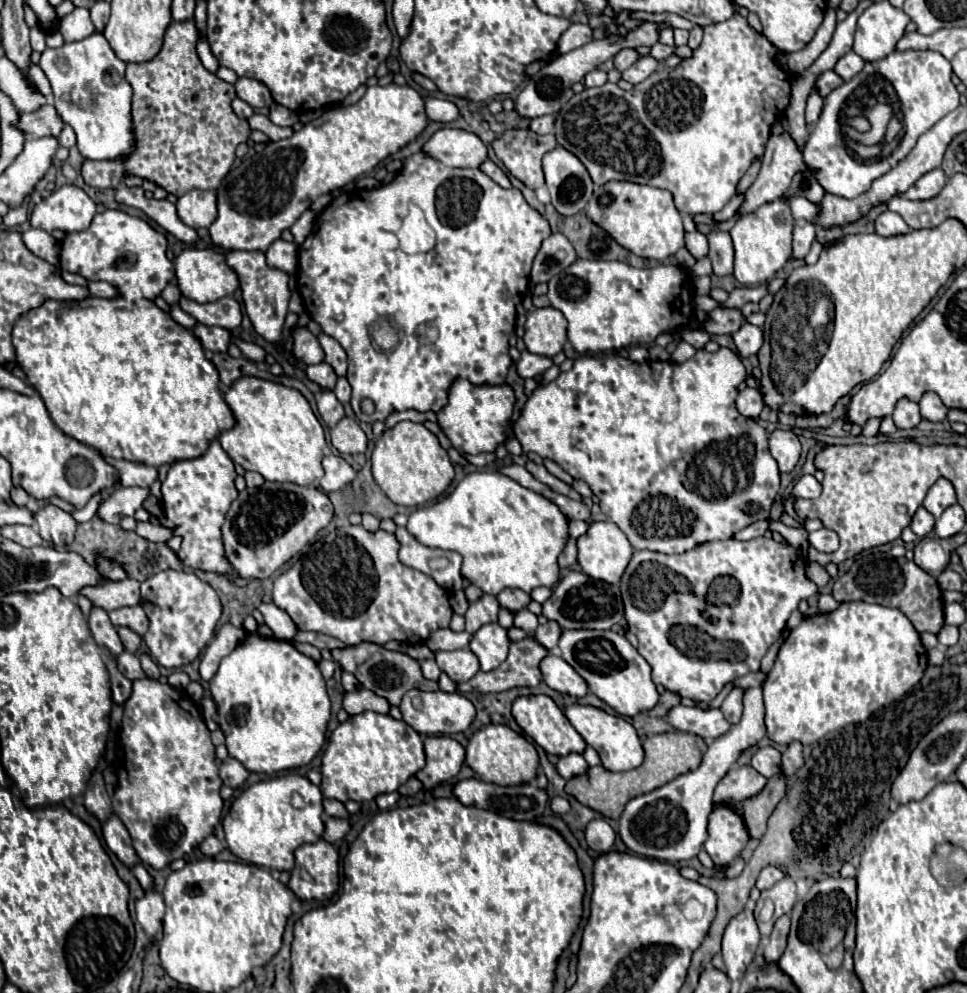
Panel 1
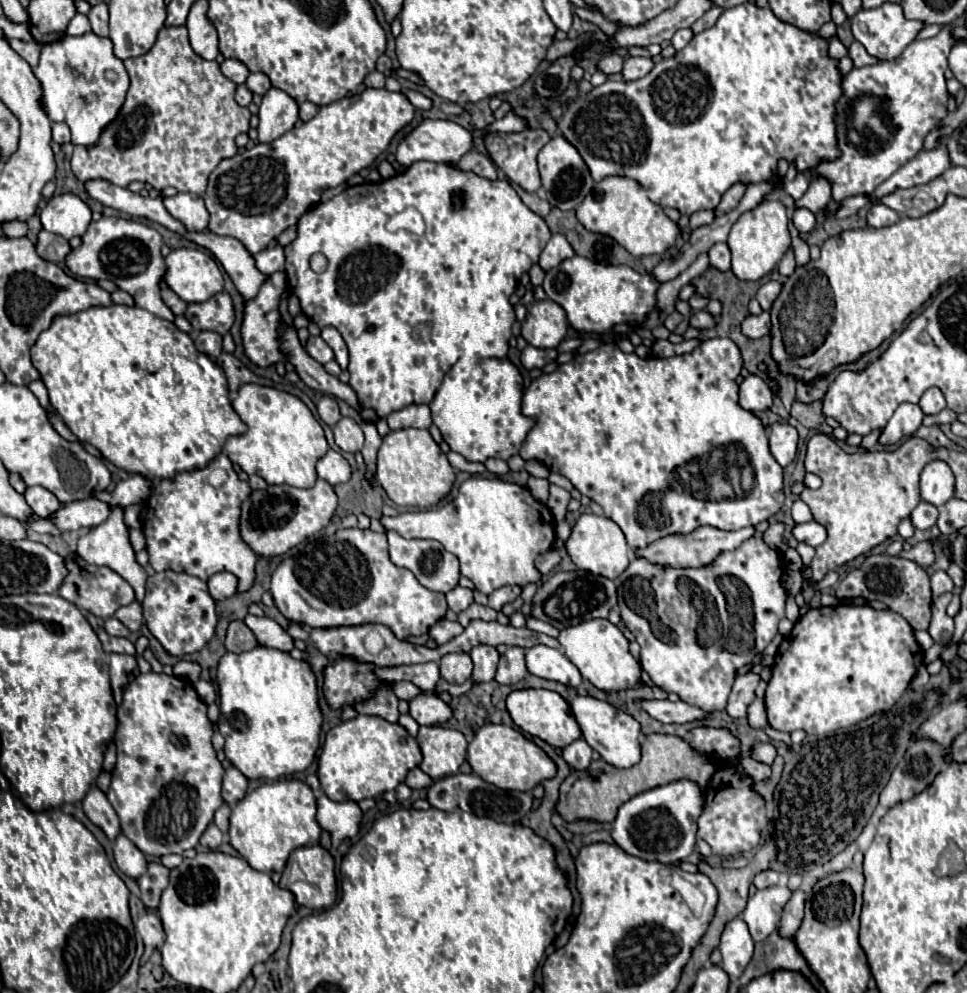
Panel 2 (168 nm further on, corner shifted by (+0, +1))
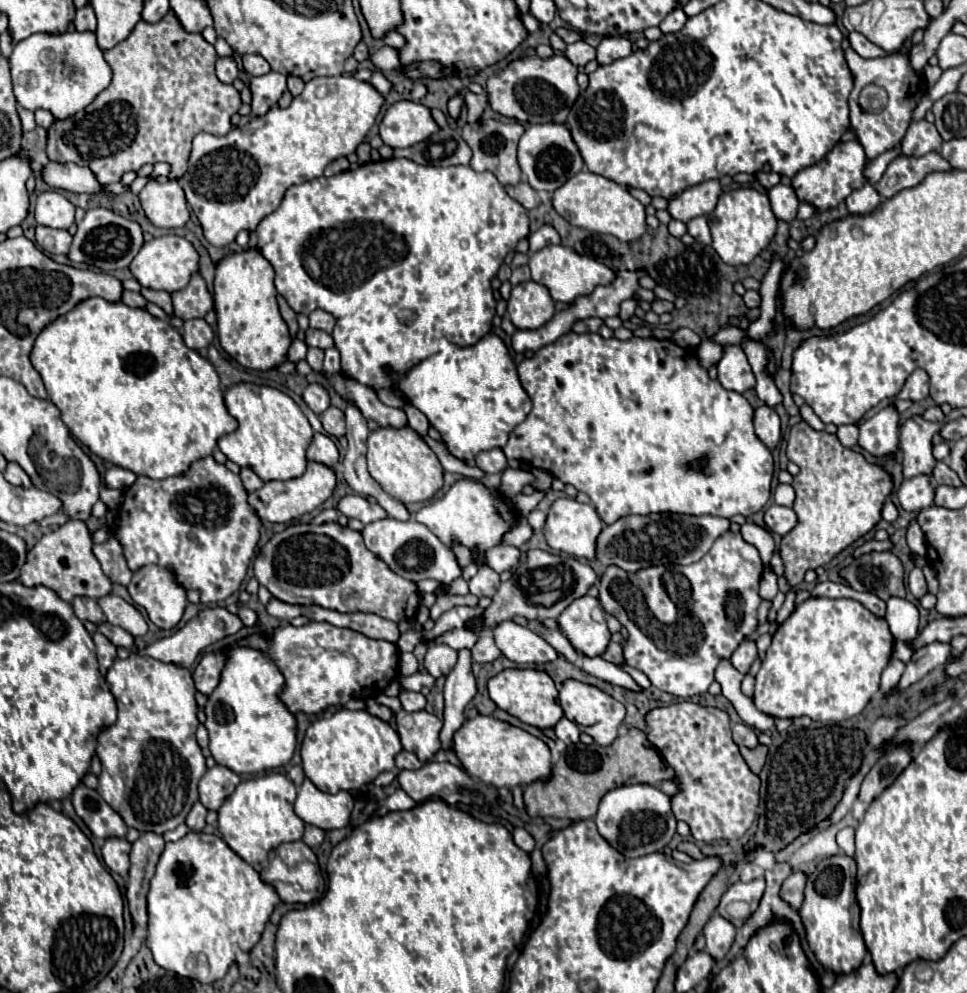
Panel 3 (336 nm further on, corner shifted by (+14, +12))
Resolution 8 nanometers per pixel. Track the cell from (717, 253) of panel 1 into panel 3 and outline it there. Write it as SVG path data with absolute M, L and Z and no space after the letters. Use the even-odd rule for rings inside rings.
M703 216L699 218L693 218L687 222L687 228L689 228L689 234L699 242L699 244L705 244L705 246L711 246L711 232L709 232L709 224Z

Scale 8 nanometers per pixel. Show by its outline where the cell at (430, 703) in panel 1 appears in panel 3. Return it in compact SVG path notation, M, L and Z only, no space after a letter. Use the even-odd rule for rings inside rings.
M403 690L399 694L399 700L401 700L401 708L405 712L417 712L417 710L425 708L425 696L421 692L407 692L407 690Z

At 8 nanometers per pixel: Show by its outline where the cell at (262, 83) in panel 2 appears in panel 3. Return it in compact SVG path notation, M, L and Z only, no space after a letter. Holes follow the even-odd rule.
M245 54L241 58L241 62L243 62L245 72L251 74L251 76L263 76L263 74L267 74L271 70L269 64L261 56L249 56L249 54Z

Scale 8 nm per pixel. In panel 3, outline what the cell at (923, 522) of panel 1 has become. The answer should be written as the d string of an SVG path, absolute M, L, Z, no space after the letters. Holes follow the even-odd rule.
M915 476L913 480L903 480L897 490L897 498L903 510L919 512L933 506L933 486L929 476Z

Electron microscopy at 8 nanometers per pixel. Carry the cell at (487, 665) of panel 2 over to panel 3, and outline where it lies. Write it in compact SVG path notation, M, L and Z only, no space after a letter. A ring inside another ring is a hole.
M463 648L459 650L459 660L455 664L455 668L449 672L447 680L445 680L445 718L443 718L443 730L441 730L441 744L443 748L449 748L453 734L461 728L465 716L463 716L463 708L471 702L471 698L475 696L475 678L471 672L471 650Z

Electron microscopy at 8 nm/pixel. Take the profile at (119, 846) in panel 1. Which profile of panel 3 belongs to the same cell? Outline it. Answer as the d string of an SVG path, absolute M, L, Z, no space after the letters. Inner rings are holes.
M115 836L107 838L101 848L107 868L121 874L123 878L129 872L129 852L131 852L131 842L127 842L125 838L115 838Z

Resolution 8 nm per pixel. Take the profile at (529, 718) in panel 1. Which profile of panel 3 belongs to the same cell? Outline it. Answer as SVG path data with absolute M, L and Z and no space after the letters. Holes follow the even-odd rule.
M503 670L489 680L487 690L497 708L509 712L511 716L539 730L553 728L563 718L563 708L557 698L557 688L553 680L541 670Z

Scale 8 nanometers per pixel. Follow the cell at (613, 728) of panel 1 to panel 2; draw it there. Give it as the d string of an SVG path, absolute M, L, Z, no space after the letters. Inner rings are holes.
M577 695L573 701L571 701L571 711L581 727L581 733L585 737L585 741L611 765L615 767L633 767L635 763L639 763L639 757L641 757L641 747L639 747L639 733L641 733L641 727L639 723L627 715L625 711L613 707L611 703L607 701L599 701L595 697L581 697Z

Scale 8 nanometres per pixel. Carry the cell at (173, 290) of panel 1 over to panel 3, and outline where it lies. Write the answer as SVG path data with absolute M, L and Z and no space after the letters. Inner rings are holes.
M141 288L141 296L147 298L149 302L161 306L167 314L173 312L173 306L171 306L171 294L169 294L169 292L163 292L163 290L151 290L151 288Z

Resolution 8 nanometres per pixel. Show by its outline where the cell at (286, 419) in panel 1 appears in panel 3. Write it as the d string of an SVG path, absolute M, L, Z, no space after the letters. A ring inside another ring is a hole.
M239 382L227 388L225 406L237 420L237 430L219 438L219 450L235 464L251 468L261 480L291 480L305 472L305 450L311 444L313 428L301 408L281 390Z

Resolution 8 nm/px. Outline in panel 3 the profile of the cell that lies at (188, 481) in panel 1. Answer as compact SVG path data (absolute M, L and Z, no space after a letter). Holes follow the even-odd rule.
M213 456L193 462L181 476L171 476L165 480L137 476L137 480L123 494L119 512L121 528L115 532L115 538L123 544L131 570L147 564L167 566L177 574L177 580L187 590L201 590L203 604L219 602L239 590L259 540L261 522L257 520L257 516L253 516L253 510L249 508L245 496L247 492L241 484L241 478L227 466L217 464ZM201 489L207 490L209 494L195 494Z

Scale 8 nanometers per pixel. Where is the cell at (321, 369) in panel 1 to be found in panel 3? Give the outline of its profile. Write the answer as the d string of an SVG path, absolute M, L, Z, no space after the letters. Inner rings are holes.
M309 348L305 360L309 362L309 366L311 366L315 372L319 372L319 370L323 368L323 350L321 350L321 348Z

